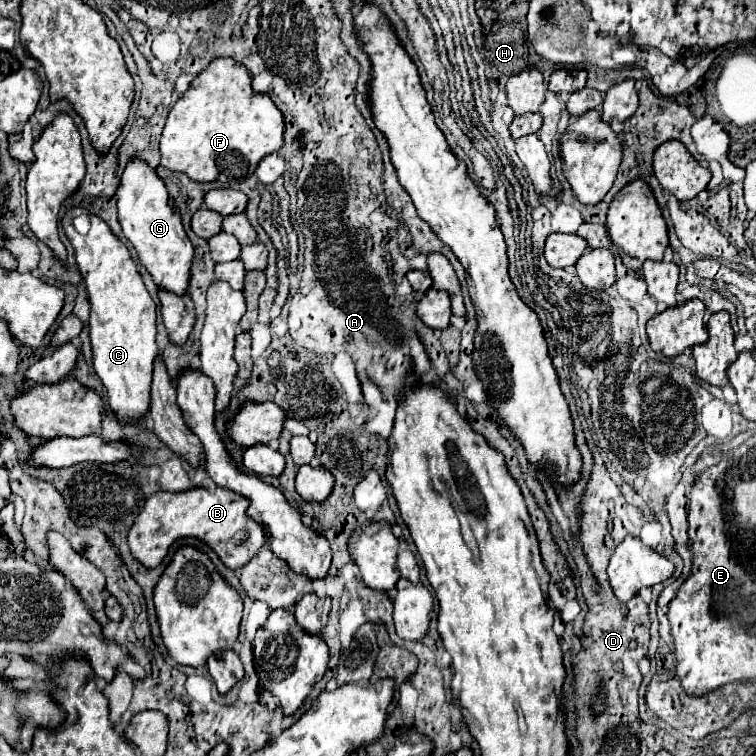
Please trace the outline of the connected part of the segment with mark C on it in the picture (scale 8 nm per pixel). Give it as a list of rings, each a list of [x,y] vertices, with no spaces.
[[[70,207],[62,219],[64,233],[68,241],[72,243],[76,251],[76,261],[78,269],[82,273],[82,279],[86,283],[88,291],[88,301],[90,301],[90,343],[94,351],[94,369],[98,377],[102,379],[106,391],[108,391],[108,403],[120,417],[120,425],[126,425],[130,419],[138,419],[148,411],[148,401],[150,401],[150,379],[152,379],[152,361],[158,353],[156,345],[156,303],[152,301],[150,293],[146,291],[142,277],[138,273],[136,263],[130,257],[130,251],[126,249],[124,243],[112,233],[112,229],[98,217],[92,215],[90,219],[90,231],[86,235],[80,235],[76,227],[72,225],[72,211]]]

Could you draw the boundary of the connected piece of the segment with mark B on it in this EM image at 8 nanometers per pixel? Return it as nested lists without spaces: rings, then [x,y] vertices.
[[[192,487],[178,493],[158,491],[146,499],[144,509],[140,511],[134,525],[128,531],[130,551],[146,567],[156,567],[166,557],[168,547],[176,539],[200,537],[218,553],[226,567],[230,569],[244,567],[266,545],[264,527],[250,519],[246,513],[248,503],[250,501],[246,497],[230,489],[224,491],[222,487],[218,487],[218,491],[214,493],[210,493],[204,487]]]

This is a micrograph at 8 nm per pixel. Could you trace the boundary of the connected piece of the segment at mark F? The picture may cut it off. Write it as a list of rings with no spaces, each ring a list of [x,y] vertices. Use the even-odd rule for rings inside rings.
[[[214,59],[170,109],[162,139],[162,167],[182,171],[194,181],[218,181],[232,187],[252,177],[258,161],[278,151],[284,141],[284,117],[272,99],[254,93],[252,77],[234,59]]]

